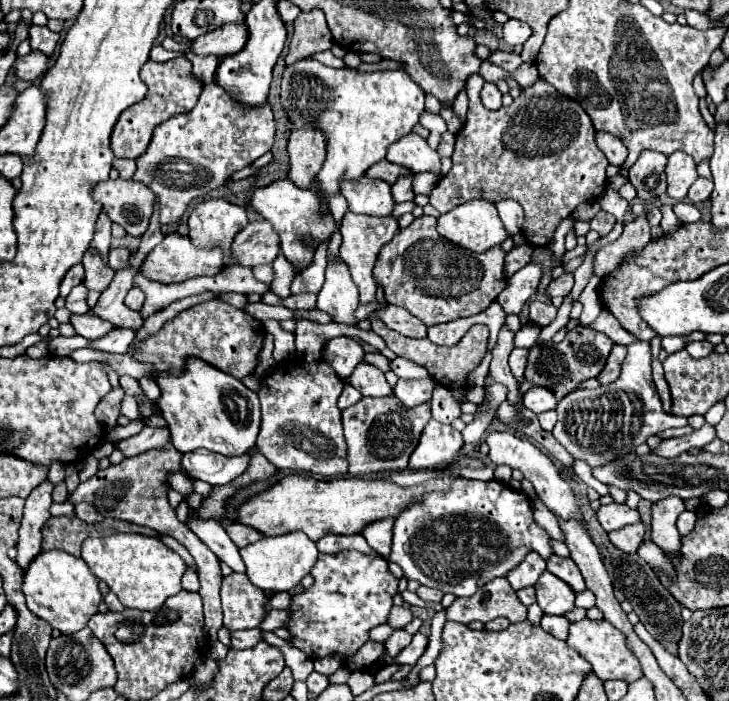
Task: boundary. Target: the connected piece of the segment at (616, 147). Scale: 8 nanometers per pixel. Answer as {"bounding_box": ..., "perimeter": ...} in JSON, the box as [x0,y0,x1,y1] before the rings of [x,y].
{"bounding_box":[597,132,627,166],"perimeter":[[[597,132],[597,146],[599,150],[605,154],[605,158],[609,160],[609,164],[615,166],[623,166],[625,158],[627,158],[627,148],[623,144],[623,140],[619,142],[617,136],[609,136],[607,132]]]}

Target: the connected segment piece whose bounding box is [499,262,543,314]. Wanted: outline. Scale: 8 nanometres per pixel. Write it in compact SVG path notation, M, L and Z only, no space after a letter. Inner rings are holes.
M531 262L507 280L505 290L499 294L499 304L505 308L507 314L521 312L523 304L535 294L541 276L543 276L543 266L539 262Z

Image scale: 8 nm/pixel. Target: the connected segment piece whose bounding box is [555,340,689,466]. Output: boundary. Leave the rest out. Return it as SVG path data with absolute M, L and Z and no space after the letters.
M643 340L627 346L627 358L623 362L621 376L613 384L599 386L595 390L569 392L563 400L557 402L555 410L559 416L555 424L555 438L573 458L581 458L589 466L601 466L633 452L659 430L689 424L687 418L663 412L651 378L651 346Z

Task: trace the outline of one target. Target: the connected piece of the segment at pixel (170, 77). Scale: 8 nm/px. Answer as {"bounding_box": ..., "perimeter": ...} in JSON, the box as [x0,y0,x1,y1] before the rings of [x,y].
{"bounding_box":[111,56,203,160],"perimeter":[[[185,56],[163,62],[163,64],[147,60],[141,68],[141,80],[149,88],[147,96],[141,102],[137,102],[135,106],[127,108],[127,112],[123,112],[119,116],[119,120],[113,128],[113,134],[111,134],[111,150],[117,158],[133,158],[133,160],[139,158],[147,150],[153,130],[159,124],[163,124],[165,120],[169,120],[171,116],[189,112],[195,106],[195,102],[203,90],[203,82],[197,76],[193,76],[191,62]]]}

